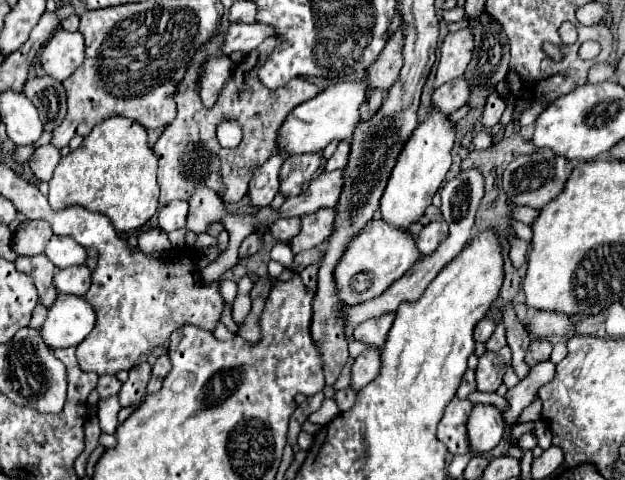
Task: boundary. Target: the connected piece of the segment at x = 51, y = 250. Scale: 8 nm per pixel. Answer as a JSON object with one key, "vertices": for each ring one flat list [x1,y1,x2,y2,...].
{"vertices":[[52,236,44,254,58,268,78,266,86,262,86,250,78,246,72,238,66,238,66,236]]}

